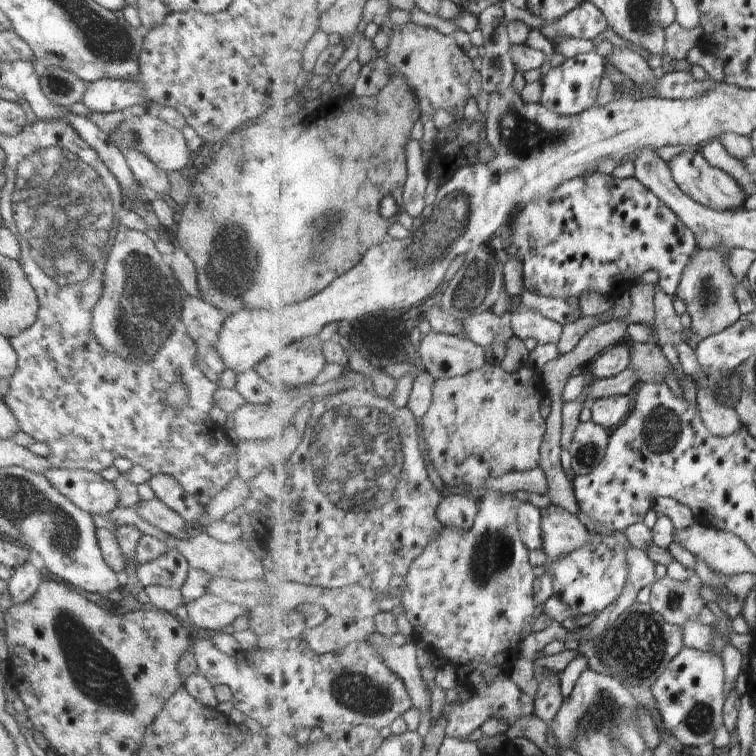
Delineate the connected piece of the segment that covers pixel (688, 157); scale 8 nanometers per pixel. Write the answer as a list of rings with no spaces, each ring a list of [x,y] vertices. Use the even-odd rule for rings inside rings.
[[[702,149],[698,152],[684,152],[679,154],[669,163],[676,182],[694,200],[713,208],[715,211],[736,211],[744,208],[744,203],[749,197],[750,192],[731,173],[710,164],[707,157],[704,156]]]

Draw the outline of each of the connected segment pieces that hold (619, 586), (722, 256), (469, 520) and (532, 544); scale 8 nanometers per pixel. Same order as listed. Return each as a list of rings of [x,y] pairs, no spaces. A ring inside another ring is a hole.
[[[615,532],[614,535],[592,534],[594,542],[552,561],[546,573],[554,577],[554,595],[562,597],[563,602],[574,612],[595,617],[618,603],[627,588],[631,574],[628,555],[632,544],[626,532]]]
[[[699,246],[684,271],[677,297],[688,305],[692,328],[700,338],[720,334],[742,318],[742,310],[736,300],[736,290],[741,282],[729,265],[733,250],[730,247],[707,249]]]
[[[471,494],[444,497],[439,506],[439,517],[446,527],[470,530],[479,515],[479,504]]]
[[[520,501],[517,504],[517,519],[520,534],[529,549],[543,549],[542,510],[532,502]]]

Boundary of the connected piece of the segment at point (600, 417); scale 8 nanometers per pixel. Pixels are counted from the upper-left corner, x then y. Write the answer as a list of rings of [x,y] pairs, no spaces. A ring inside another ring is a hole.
[[[629,395],[602,397],[592,402],[590,408],[592,420],[612,430],[629,417],[632,398]]]

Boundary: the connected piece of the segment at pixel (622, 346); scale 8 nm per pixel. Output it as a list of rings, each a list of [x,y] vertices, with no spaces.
[[[622,341],[602,352],[590,365],[599,379],[609,379],[624,372],[631,366],[632,361],[628,341]]]

